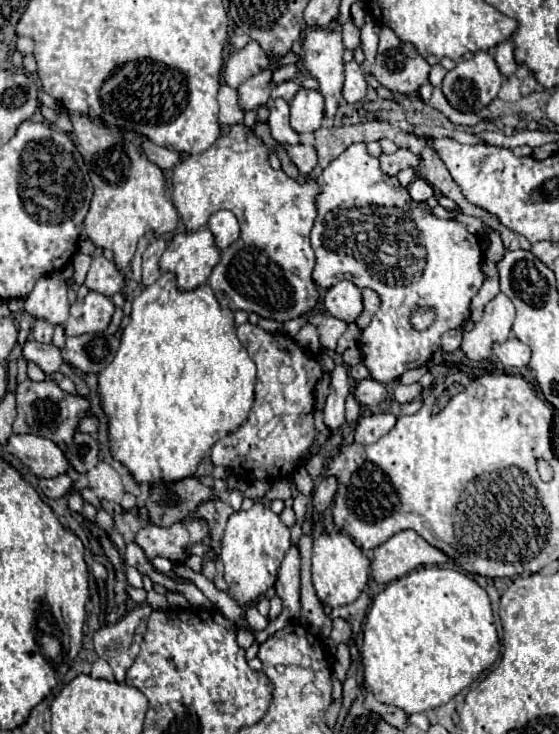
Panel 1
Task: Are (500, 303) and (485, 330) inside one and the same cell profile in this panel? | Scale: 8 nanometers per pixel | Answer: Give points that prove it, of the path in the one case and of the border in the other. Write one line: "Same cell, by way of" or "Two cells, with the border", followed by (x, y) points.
Same cell, by way of (495, 317)

